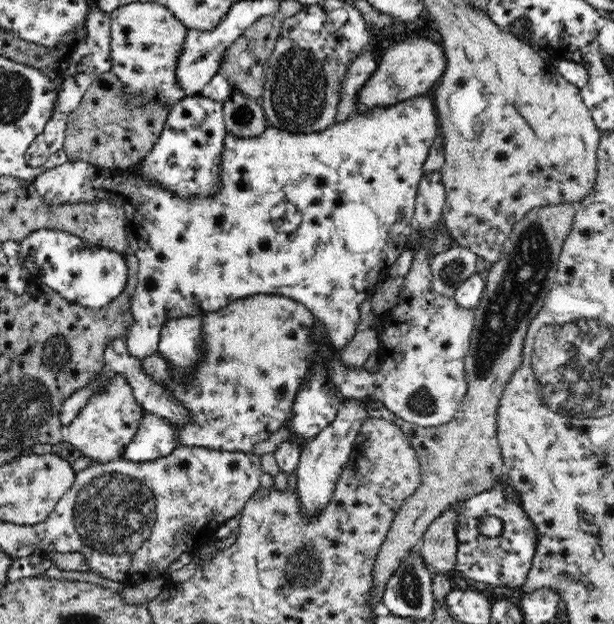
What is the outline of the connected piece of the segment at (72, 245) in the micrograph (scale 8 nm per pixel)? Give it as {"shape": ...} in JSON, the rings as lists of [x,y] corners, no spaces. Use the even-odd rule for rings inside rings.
{"shape":[[[38,229],[26,235],[20,245],[20,258],[41,282],[74,305],[100,310],[124,290],[128,282],[125,253],[94,248],[83,239],[56,229]]]}

